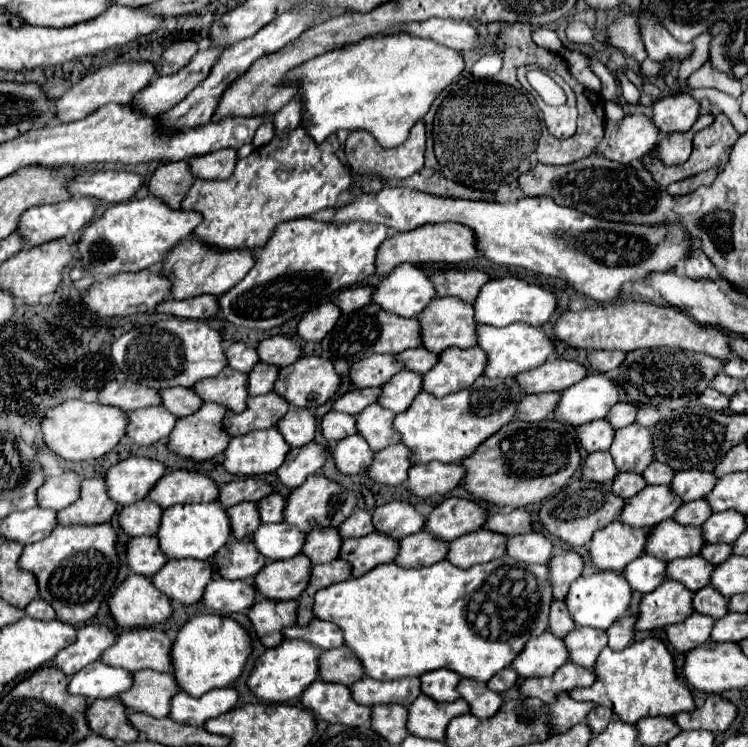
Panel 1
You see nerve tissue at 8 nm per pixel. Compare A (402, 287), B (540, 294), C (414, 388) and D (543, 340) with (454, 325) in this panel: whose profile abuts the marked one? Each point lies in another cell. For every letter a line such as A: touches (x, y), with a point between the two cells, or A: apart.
A: touches (424, 308)
B: touches (473, 313)
C: apart
D: touches (475, 334)

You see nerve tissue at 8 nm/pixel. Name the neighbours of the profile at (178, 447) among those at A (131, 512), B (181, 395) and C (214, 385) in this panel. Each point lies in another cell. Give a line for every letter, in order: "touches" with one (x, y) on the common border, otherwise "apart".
A: apart
B: touches (191, 414)
C: touches (217, 403)

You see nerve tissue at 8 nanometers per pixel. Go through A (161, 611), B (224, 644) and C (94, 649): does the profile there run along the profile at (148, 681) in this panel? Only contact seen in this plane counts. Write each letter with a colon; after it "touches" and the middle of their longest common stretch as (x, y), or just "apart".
A: apart
B: touches (175, 680)
C: apart

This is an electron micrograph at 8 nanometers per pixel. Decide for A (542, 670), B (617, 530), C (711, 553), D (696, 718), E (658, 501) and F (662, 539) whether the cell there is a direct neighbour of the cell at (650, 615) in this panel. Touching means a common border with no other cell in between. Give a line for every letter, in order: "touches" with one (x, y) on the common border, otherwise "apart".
A: apart
B: apart
C: apart
D: apart
E: apart
F: apart

